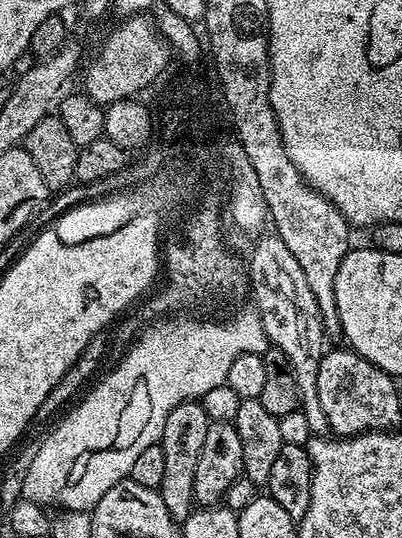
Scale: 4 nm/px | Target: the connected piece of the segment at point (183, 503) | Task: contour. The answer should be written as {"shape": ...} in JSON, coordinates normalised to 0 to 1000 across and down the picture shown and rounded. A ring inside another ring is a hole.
{"shape":[[[468,745],[440,753],[420,775],[410,775],[405,803],[393,827],[400,842],[410,842],[410,879],[403,881],[400,901],[391,907],[400,931],[410,931],[410,946],[440,968],[475,959],[488,941],[480,916],[480,887],[490,887],[490,849],[500,849],[500,827],[510,827],[510,805],[520,773],[495,745]]]}

